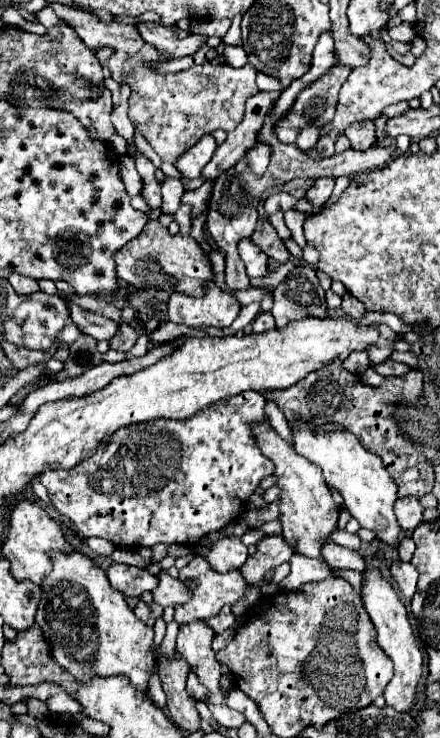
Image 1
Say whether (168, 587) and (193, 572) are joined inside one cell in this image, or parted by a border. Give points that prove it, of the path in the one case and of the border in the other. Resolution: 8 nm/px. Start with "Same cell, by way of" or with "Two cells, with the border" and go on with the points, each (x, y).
Two cells, with the border (174, 607), (179, 606), (179, 604), (186, 604), (189, 599), (188, 586), (184, 582), (181, 582), (179, 578)

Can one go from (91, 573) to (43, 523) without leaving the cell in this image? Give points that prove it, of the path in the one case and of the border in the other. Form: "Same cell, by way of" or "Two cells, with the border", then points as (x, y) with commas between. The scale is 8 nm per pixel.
Two cells, with the border (40, 585), (43, 581), (44, 575), (47, 575), (52, 568), (52, 562), (49, 558), (48, 553), (58, 551), (68, 552), (72, 548)

